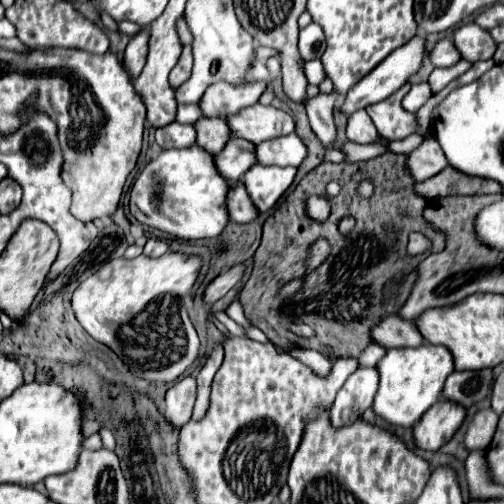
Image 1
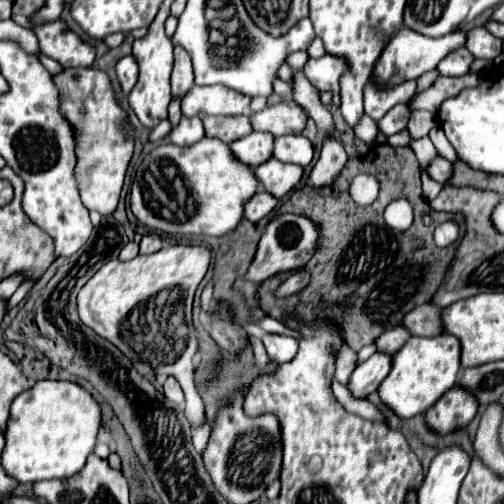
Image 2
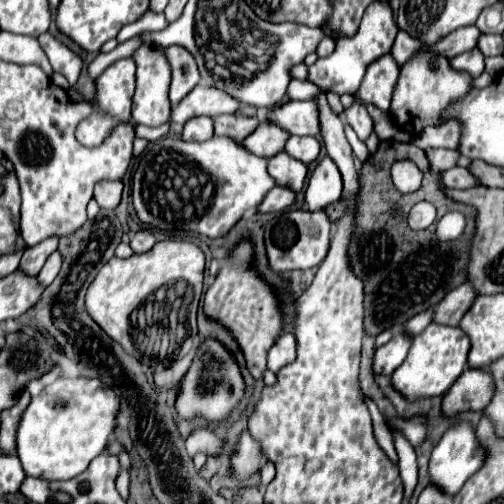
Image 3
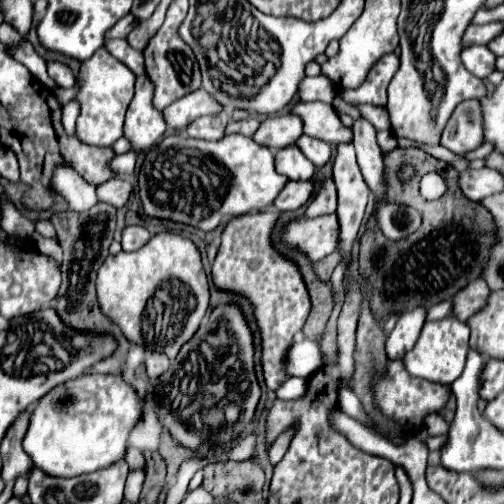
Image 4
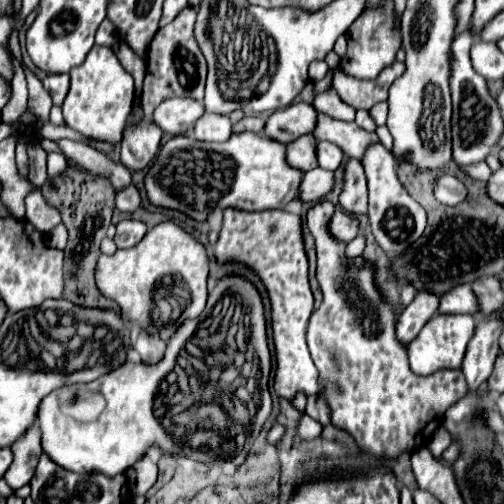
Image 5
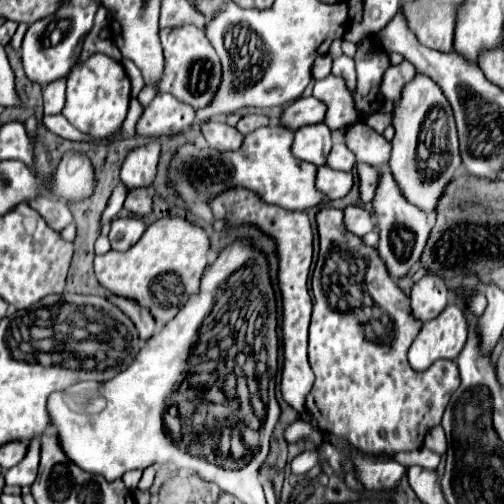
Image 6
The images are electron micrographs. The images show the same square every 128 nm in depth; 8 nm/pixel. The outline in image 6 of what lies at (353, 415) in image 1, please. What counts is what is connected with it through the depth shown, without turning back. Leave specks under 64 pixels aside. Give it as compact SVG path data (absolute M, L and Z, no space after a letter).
M426 274L420 282L412 286L412 294L410 294L412 316L420 322L428 322L436 318L442 312L442 308L448 304L448 296L450 292L444 280Z

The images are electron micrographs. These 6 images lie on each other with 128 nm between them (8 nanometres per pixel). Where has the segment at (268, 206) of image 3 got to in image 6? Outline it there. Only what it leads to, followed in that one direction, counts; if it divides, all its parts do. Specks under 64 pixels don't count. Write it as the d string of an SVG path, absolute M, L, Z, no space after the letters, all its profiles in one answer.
M318 166L316 170L316 190L322 192L328 200L344 198L352 188L352 174L350 172L338 172L328 166Z

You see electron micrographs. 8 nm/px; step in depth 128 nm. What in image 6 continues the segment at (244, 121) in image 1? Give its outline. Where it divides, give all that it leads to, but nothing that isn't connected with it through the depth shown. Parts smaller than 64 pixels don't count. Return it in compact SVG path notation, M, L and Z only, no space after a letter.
M356 122L344 132L346 146L354 152L358 162L370 164L374 168L384 168L388 164L388 152L390 142L372 128L368 128L364 122Z

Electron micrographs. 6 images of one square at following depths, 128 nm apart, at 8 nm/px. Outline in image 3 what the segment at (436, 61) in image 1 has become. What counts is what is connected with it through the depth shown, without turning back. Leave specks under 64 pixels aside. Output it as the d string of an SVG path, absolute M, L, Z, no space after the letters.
M478 48L468 50L464 54L450 58L450 68L458 72L468 72L470 76L480 76L484 72L484 56Z

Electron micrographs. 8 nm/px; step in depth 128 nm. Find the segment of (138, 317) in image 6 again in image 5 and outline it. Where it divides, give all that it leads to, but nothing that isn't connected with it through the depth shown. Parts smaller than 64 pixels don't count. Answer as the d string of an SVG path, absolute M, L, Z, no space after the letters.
M140 332L138 342L136 342L136 350L138 350L144 364L158 364L164 358L166 344L158 338L148 336L146 332Z

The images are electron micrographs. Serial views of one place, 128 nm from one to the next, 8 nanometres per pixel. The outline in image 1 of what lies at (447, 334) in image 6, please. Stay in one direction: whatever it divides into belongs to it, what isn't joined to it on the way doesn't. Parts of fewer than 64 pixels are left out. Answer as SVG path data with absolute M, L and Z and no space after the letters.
M424 344L420 348L396 348L396 352L386 352L376 364L380 374L380 386L372 404L376 416L392 426L412 428L422 414L440 400L444 380L454 372L452 354L444 346Z

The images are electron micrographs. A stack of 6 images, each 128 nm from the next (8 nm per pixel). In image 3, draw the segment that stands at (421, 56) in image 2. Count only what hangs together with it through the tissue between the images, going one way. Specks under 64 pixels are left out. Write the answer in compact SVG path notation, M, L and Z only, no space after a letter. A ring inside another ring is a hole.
M464 26L464 28L454 30L452 34L444 36L442 40L428 44L428 52L452 58L452 56L458 56L462 52L472 50L476 46L478 36L480 36L480 30L476 26ZM400 30L398 36L396 36L396 40L394 40L394 44L392 44L390 54L392 54L392 58L396 60L398 66L404 66L404 64L406 64L408 60L412 60L420 50L424 52L424 48L426 48L426 44L422 44L418 38L412 38L412 36L406 34L404 30Z

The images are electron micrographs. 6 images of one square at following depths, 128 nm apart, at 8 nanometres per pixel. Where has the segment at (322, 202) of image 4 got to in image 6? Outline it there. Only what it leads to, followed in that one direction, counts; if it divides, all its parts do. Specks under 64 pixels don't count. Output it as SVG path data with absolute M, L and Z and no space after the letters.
M322 208L316 214L320 256L312 274L314 312L310 322L308 358L316 374L312 396L328 420L328 432L348 440L366 454L388 454L418 450L430 428L438 426L450 396L460 386L458 366L452 360L438 360L428 372L416 372L406 360L406 352L420 330L420 322L410 312L410 300L390 278L378 252L352 236L342 222L342 210Z

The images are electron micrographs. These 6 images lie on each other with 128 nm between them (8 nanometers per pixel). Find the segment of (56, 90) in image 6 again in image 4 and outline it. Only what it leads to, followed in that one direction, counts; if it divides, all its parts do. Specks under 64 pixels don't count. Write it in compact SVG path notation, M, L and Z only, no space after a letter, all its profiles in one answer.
M50 60L48 62L48 74L58 82L58 86L62 88L72 88L76 84L76 78L70 70L70 66L66 66L64 62L56 62L56 60Z

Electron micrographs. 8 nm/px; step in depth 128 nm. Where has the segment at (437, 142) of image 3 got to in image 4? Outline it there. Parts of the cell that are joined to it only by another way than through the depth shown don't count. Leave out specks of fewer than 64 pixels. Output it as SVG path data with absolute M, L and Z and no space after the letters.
M466 100L456 106L450 120L444 126L440 136L440 146L448 148L454 154L464 154L480 146L482 120L478 100Z

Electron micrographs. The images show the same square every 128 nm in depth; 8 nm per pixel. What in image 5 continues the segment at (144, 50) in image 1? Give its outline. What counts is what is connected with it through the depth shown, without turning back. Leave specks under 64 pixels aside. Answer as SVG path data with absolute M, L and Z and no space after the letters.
M94 46L88 52L84 64L72 68L70 72L70 92L62 104L64 120L70 128L82 132L88 138L118 144L122 138L124 122L134 102L134 80L122 68L112 48Z

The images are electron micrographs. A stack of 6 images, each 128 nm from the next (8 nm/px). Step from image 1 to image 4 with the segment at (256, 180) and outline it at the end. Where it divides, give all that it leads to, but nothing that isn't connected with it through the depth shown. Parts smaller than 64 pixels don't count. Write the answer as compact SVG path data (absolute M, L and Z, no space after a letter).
M292 144L274 154L276 172L288 180L310 180L314 174L314 164Z

